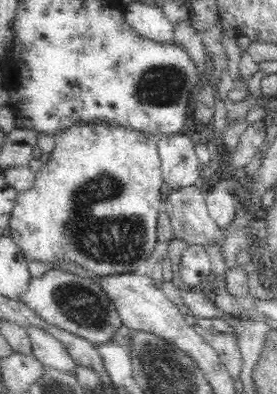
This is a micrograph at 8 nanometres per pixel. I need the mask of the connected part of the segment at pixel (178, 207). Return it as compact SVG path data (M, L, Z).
M200 184L180 185L170 187L166 192L161 189L160 205L168 215L171 235L180 239L183 243L200 243L213 245L225 258L225 245L227 245L227 227L219 227L208 214L203 201L203 191Z

